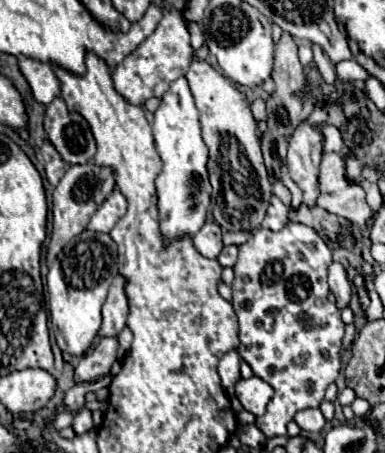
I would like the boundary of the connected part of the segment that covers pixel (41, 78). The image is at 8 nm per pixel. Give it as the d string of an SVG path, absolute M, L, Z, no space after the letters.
M20 57L18 65L22 75L30 83L32 95L38 103L50 105L56 97L60 97L60 81L48 63L30 57Z

